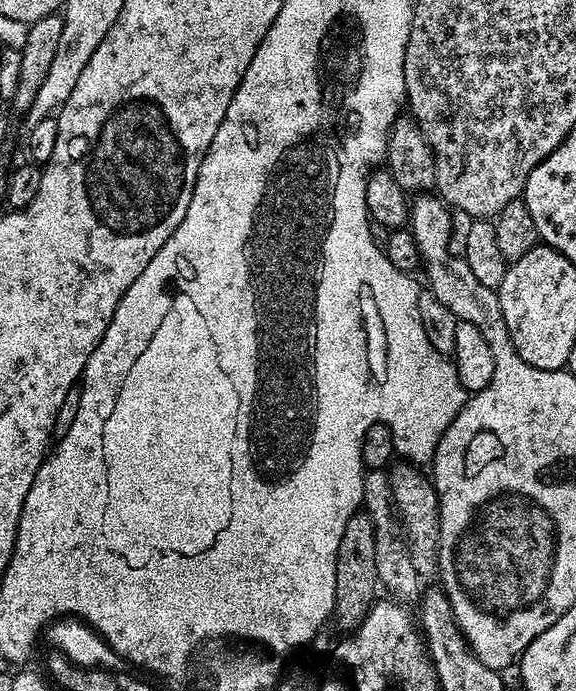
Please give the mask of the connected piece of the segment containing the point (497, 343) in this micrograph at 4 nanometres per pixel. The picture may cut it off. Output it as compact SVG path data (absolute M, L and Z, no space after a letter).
M433 193L417 195L409 205L408 231L411 233L415 245L420 251L424 274L427 274L432 291L440 302L448 306L457 320L464 320L474 324L486 339L494 357L494 368L500 364L523 364L522 358L514 350L510 339L510 332L506 327L506 320L502 315L499 293L481 281L472 273L470 266L462 256L452 254L447 248L450 244L450 230L452 228L451 211L445 202Z

